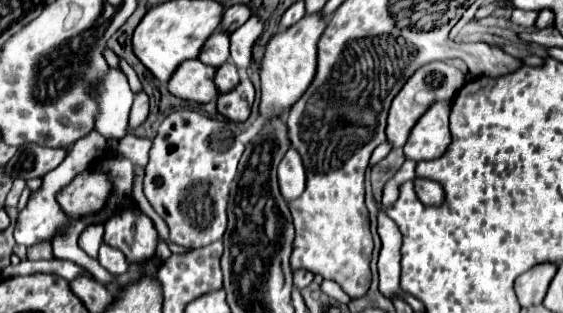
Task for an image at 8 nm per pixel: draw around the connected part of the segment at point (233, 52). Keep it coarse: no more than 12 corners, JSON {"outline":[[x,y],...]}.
{"outline":[[250,16],[230,36],[230,62],[246,70],[264,20]]}

